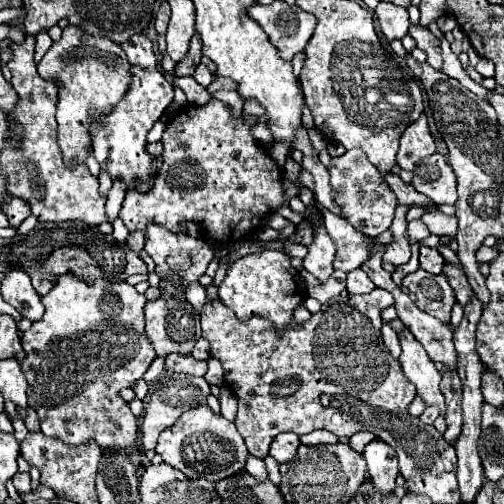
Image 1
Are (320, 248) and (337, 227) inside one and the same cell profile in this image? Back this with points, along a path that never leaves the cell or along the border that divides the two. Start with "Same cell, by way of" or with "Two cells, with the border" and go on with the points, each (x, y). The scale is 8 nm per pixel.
Two cells, with the border (315, 205), (323, 216), (324, 226), (330, 238), (337, 244), (337, 252), (333, 263), (335, 269)

